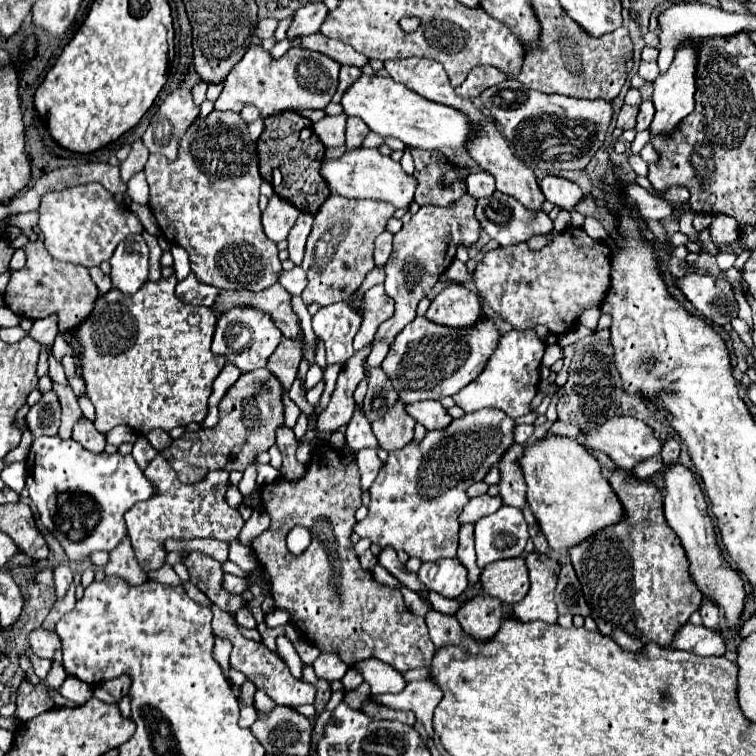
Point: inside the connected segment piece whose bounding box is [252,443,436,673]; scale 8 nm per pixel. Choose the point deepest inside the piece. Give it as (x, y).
(336, 604)

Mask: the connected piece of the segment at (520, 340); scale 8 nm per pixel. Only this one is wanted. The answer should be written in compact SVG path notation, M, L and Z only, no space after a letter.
M508 331L500 337L496 351L488 359L484 371L472 385L464 387L460 393L454 395L454 401L458 407L462 407L466 413L480 411L484 407L496 407L504 411L508 417L516 419L520 415L530 413L530 401L534 399L540 383L540 365L542 365L542 355L544 355L544 343L538 339L536 331Z

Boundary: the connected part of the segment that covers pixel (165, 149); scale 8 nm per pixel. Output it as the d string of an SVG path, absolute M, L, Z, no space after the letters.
M188 89L172 91L150 119L150 125L142 137L148 151L160 153L168 161L176 161L180 137L184 137L188 125L192 125L198 113L200 109L194 105Z

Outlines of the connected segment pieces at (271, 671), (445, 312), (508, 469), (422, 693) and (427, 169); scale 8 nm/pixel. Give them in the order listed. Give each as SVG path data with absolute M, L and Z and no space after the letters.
M186 582L183 584L183 587L186 589L191 599L196 602L205 602L204 605L212 609L213 619L211 624L214 635L232 641L232 645L234 645L234 647L232 647L232 653L230 653L230 665L232 665L232 669L244 673L258 689L264 689L266 695L268 695L270 699L274 699L278 705L296 707L296 705L314 703L314 699L316 699L316 687L314 687L314 685L304 683L302 679L296 679L296 677L290 673L288 665L286 665L274 651L270 651L262 641L258 643L258 641L250 641L250 639L242 637L242 635L238 633L236 625L230 621L228 612L218 609L218 607L216 607L216 605L214 605L214 603L212 603L212 601L192 582Z
M448 285L442 293L438 293L432 299L426 311L428 321L456 329L476 325L480 317L482 317L482 307L478 295L464 289L462 285Z
M512 443L508 447L508 451L504 453L504 457L498 463L498 471L500 471L500 495L504 499L504 505L516 505L516 507L524 507L526 503L526 485L524 485L524 473L520 469L518 459L522 457L524 449L518 443Z
M428 679L424 681L412 681L406 683L406 687L400 693L388 693L388 695L374 695L372 701L378 705L390 707L390 709L402 709L402 711L414 711L416 719L424 725L428 736L433 736L432 718L436 705L440 703L442 691Z
M412 149L414 157L414 177L418 179L416 203L418 205L442 205L446 207L450 201L458 201L466 193L466 181L456 181L456 185L448 185L444 189L442 179L444 173L452 167L442 151L420 151Z

